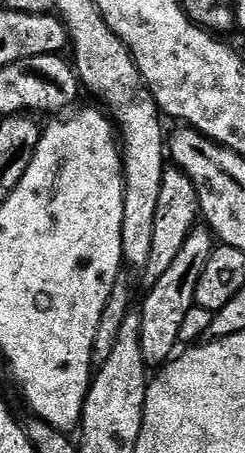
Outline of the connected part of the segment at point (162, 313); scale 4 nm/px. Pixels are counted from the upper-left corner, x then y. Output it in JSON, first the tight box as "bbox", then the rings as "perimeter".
{"bbox":[139,230,213,368],"perimeter":[[[210,230],[192,231],[185,245],[181,245],[181,253],[177,253],[177,261],[173,261],[173,266],[162,275],[161,281],[157,281],[157,285],[153,285],[146,292],[147,300],[143,303],[139,320],[141,321],[141,353],[145,357],[148,368],[162,368],[176,354],[175,347],[180,346],[179,334],[181,325],[185,321],[185,313],[189,313],[189,309],[195,306],[197,281],[201,281],[201,273],[205,273],[205,265],[209,265],[212,250],[213,236]]]}

